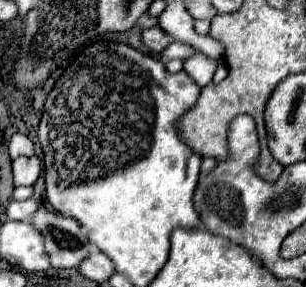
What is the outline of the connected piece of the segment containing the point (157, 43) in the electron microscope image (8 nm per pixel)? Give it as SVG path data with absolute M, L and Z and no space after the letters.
M158 25L142 31L142 43L144 43L150 51L154 51L154 53L162 53L162 49L164 49L170 41L172 41L170 35L162 33Z

